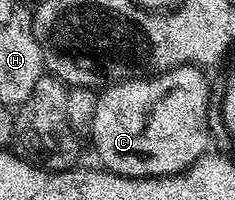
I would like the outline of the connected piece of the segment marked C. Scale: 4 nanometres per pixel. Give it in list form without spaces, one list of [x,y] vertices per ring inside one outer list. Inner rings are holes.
[[[183,64],[177,68],[171,68],[169,72],[157,72],[155,76],[141,76],[135,80],[122,80],[114,84],[107,85],[99,93],[97,98],[97,110],[94,113],[90,137],[92,144],[96,147],[96,156],[101,160],[99,163],[105,169],[119,176],[129,176],[135,180],[145,180],[147,176],[173,176],[179,172],[184,172],[194,162],[198,162],[200,156],[209,151],[208,148],[208,124],[204,119],[208,116],[208,80],[203,76],[201,69],[194,64]]]

